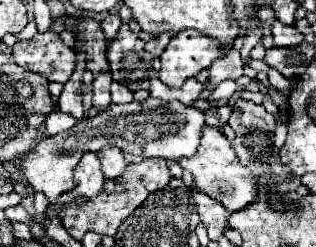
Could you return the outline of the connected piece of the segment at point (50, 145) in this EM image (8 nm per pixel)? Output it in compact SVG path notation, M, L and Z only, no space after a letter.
M152 98L152 104L142 104L136 100L124 106L112 104L106 112L100 112L92 120L84 118L78 126L70 130L42 138L20 158L20 180L32 186L34 192L44 192L46 198L54 202L60 194L74 190L74 170L80 162L80 156L84 156L86 152L98 152L106 144L114 144L124 152L124 158L128 162L142 162L144 158L178 160L196 152L202 128L206 124L204 120L204 112L192 106L184 106L178 100L164 102L160 98Z

